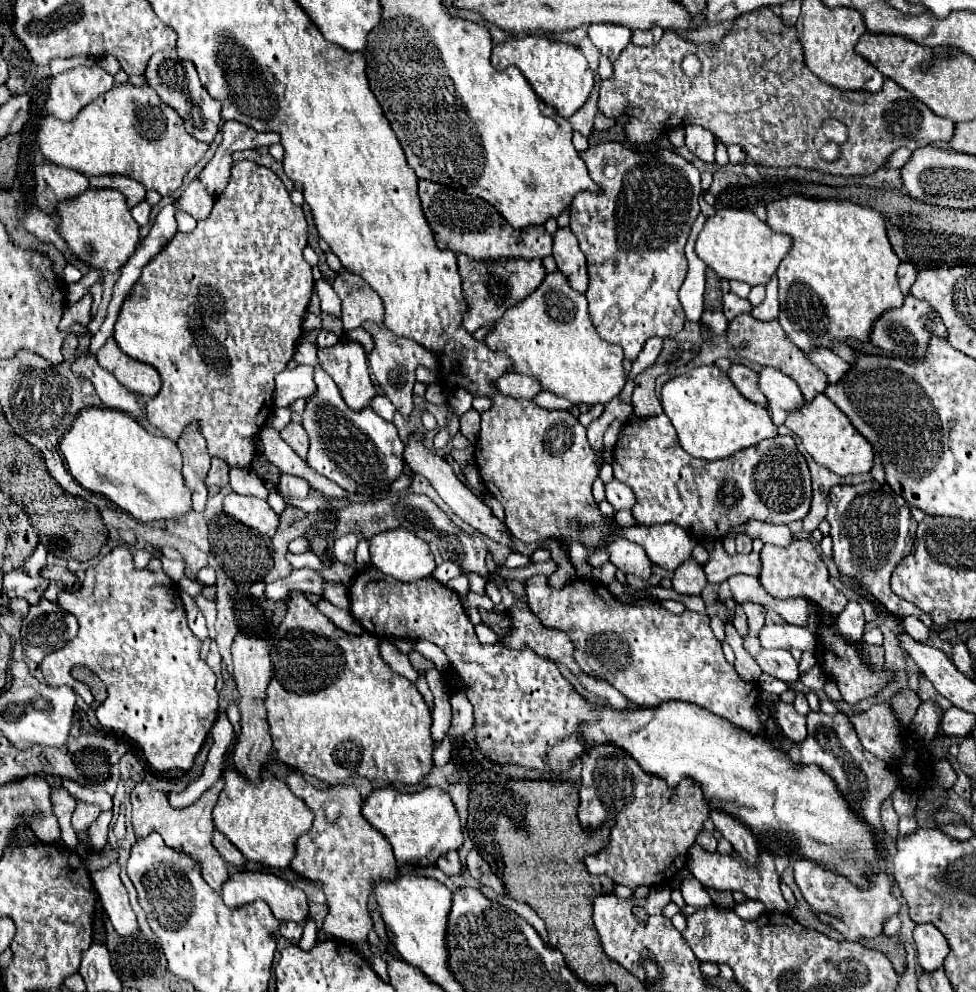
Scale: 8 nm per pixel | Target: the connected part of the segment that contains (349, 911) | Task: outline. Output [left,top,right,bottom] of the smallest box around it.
[286,774,398,942]

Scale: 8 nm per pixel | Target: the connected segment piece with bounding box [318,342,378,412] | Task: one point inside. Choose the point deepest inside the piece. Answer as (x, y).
(346, 363)

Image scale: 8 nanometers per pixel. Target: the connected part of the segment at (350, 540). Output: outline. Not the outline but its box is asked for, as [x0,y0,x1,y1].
[334,530,362,568]

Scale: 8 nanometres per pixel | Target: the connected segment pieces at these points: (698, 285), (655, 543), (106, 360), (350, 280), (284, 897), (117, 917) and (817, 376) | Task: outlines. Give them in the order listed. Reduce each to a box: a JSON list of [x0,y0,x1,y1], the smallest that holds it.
[[678,214,706,322],[620,522,696,570],[96,338,160,400],[332,270,384,330],[222,872,308,922],[92,862,138,936],[728,314,828,402]]

